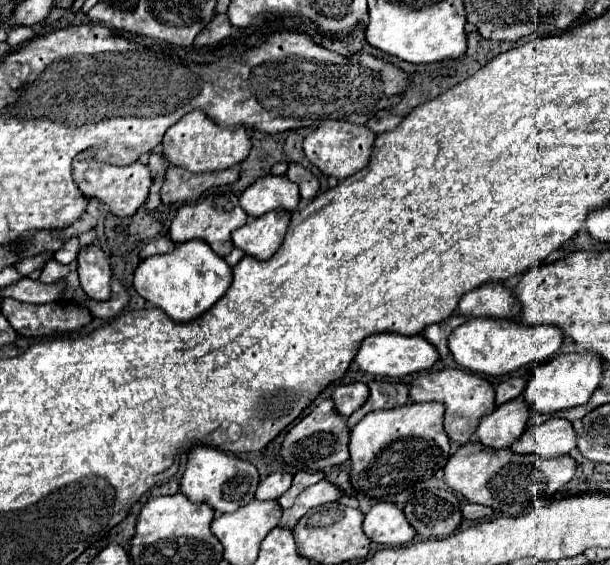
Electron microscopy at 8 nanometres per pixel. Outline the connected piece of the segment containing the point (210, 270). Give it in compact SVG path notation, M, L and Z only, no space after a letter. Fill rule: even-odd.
M189 240L179 244L169 254L157 254L139 264L133 286L141 298L161 308L173 322L189 322L207 312L231 284L229 264L217 256L203 240Z

